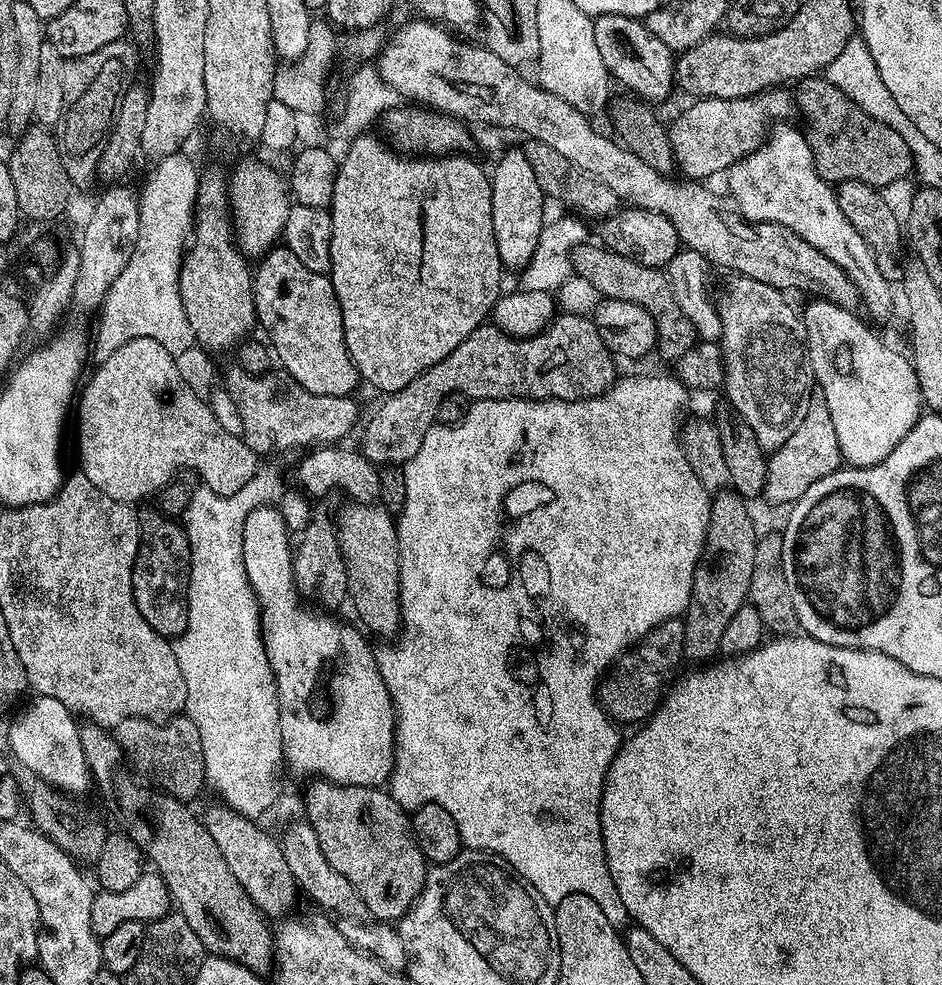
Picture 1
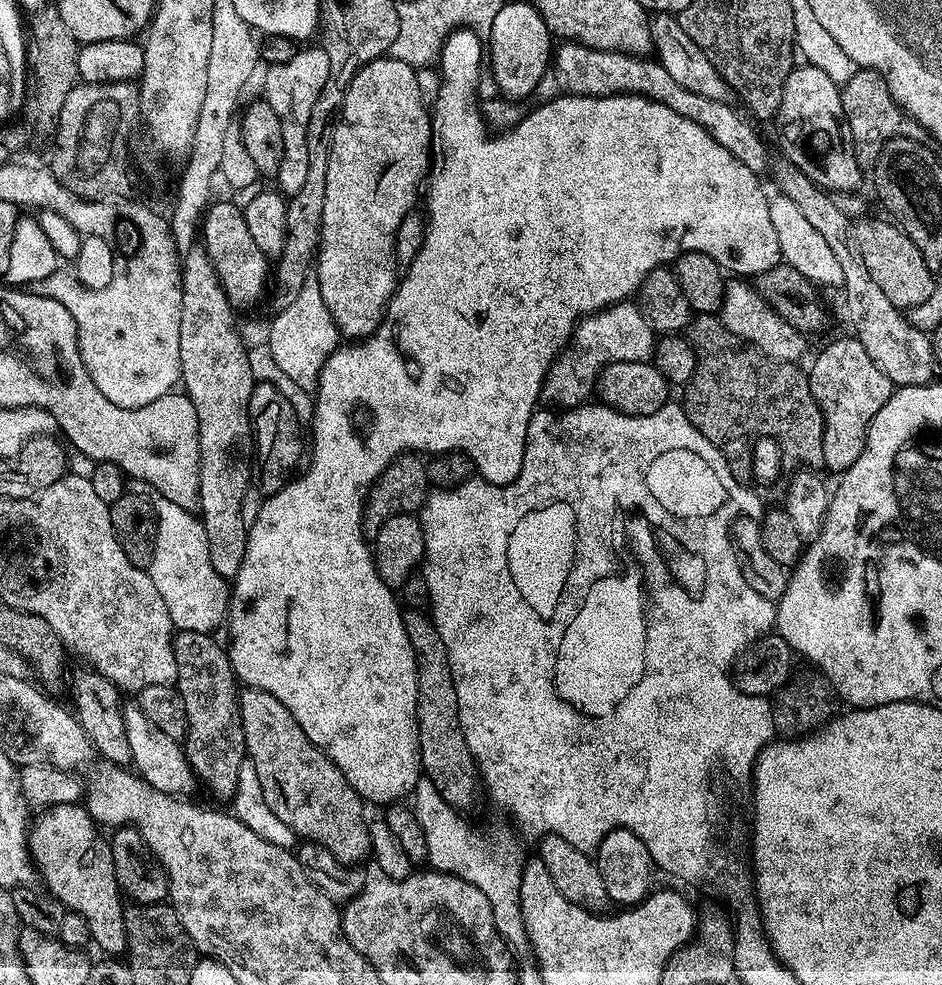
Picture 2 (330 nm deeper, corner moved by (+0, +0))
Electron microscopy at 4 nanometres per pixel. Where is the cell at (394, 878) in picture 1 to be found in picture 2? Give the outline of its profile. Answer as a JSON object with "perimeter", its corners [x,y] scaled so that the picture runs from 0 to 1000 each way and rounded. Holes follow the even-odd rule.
{"perimeter":[[[260,697],[255,703],[255,724],[257,725],[257,741],[259,742],[259,762],[268,780],[274,786],[274,795],[278,798],[278,810],[282,810],[282,818],[312,843],[320,854],[341,857],[355,871],[359,871],[370,879],[381,878],[382,872],[393,865],[391,850],[391,832],[386,828],[387,813],[367,794],[363,782],[355,778],[355,774],[316,737],[312,725],[291,709],[291,705],[282,705],[273,698]]]}

